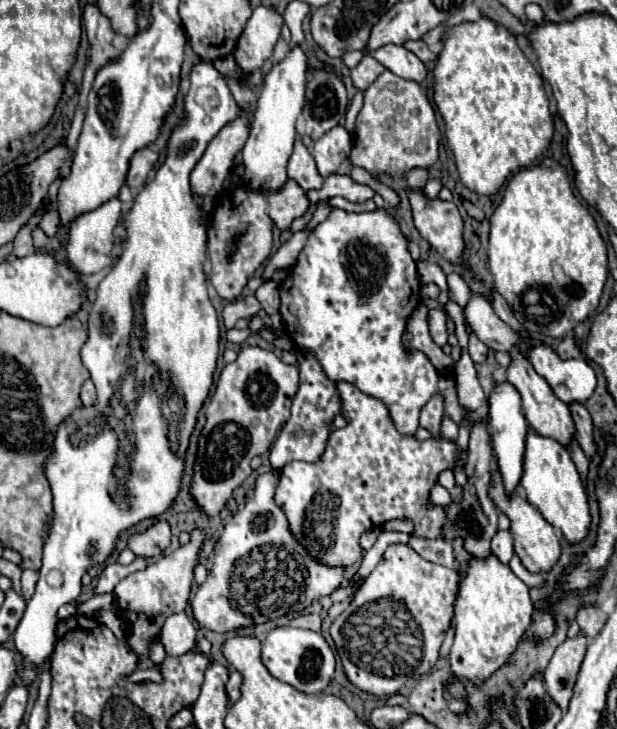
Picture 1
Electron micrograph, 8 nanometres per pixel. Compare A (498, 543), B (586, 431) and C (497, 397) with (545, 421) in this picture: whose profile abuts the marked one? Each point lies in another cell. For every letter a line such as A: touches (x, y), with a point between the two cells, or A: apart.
A: apart
B: touches (573, 421)
C: touches (521, 402)

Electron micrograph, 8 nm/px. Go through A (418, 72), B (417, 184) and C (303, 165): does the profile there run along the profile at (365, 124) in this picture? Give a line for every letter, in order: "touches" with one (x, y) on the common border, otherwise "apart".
A: touches (404, 78)
B: touches (415, 168)
C: apart

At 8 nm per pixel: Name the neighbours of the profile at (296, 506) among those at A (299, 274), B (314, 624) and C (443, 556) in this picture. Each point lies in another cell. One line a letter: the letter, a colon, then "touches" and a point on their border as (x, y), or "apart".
A: touches (382, 402)
B: apart
C: touches (426, 538)

